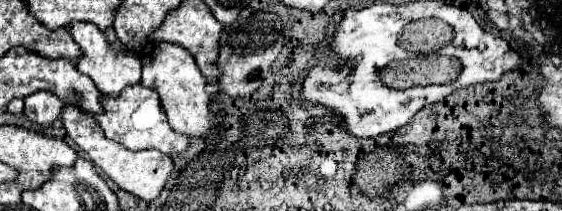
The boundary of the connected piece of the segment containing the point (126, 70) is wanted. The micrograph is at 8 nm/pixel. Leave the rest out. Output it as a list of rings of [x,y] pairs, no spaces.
[[[73,22],[69,26],[69,32],[81,48],[81,56],[75,60],[77,70],[87,74],[95,82],[95,86],[101,94],[119,94],[125,86],[137,84],[141,80],[141,58],[137,54],[115,54],[107,46],[107,40],[103,38],[103,32],[95,24],[91,24],[91,22]]]

